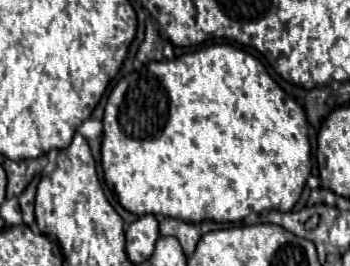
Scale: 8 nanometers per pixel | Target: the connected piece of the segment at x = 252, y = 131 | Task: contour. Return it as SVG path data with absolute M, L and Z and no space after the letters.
M231 44L207 46L197 52L183 54L175 60L149 62L139 72L133 72L117 82L117 86L113 88L113 92L107 98L103 116L101 164L103 164L103 172L105 172L105 182L117 194L119 204L137 216L143 216L143 214L159 216L161 214L161 216L179 218L185 222L213 220L213 222L227 224L227 222L241 222L251 212L261 212L261 210L287 212L299 200L305 180L311 172L311 148L309 148L309 136L307 136L307 118L305 118L305 110L273 82L273 78L267 74L265 66L259 60L233 48Z

